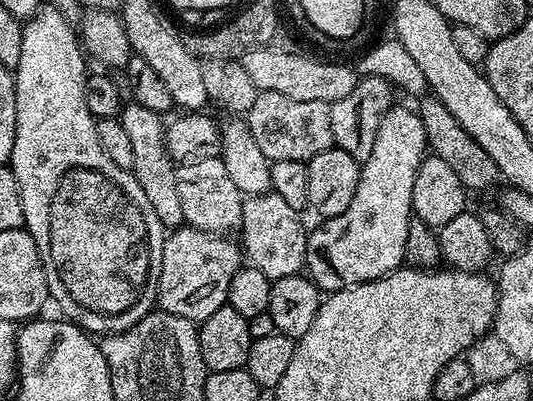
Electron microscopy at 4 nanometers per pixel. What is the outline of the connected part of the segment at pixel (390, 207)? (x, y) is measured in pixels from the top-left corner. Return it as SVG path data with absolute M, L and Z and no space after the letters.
M393 106L377 126L377 142L359 169L357 190L349 210L328 216L307 234L305 272L320 293L330 294L354 284L380 280L404 263L405 234L413 219L413 178L428 151L418 111Z

